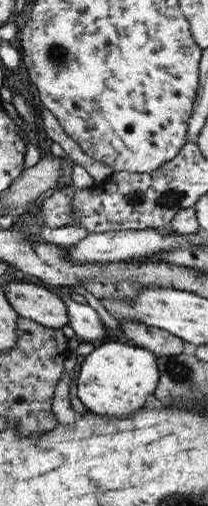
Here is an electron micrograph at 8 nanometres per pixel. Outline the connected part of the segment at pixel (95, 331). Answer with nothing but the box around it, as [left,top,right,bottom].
[60,293,106,342]

